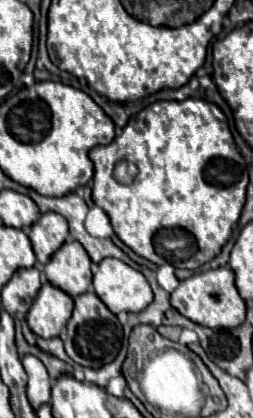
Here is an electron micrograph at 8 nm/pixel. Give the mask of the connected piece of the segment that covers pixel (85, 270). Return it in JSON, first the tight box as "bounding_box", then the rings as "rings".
{"bounding_box":[44,240,92,296],"rings":[[[68,240],[44,266],[48,282],[68,296],[84,294],[92,284],[92,262],[84,246],[76,240]]]}

